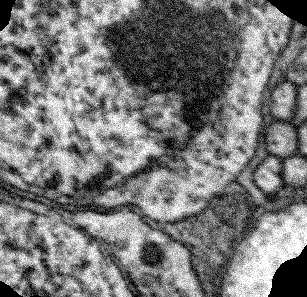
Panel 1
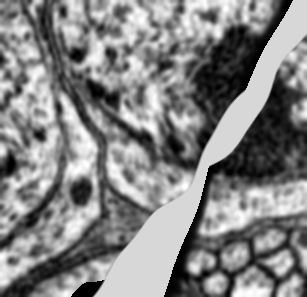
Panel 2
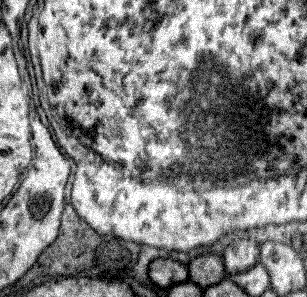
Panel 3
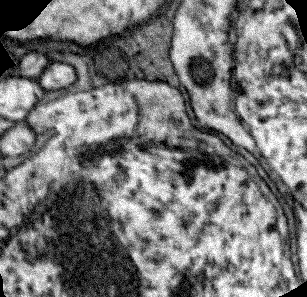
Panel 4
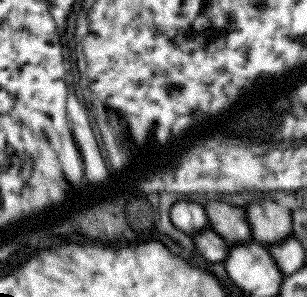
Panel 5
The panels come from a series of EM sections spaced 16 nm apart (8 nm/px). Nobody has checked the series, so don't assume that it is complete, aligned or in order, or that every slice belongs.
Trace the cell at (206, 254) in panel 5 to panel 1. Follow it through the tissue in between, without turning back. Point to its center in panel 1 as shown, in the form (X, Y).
(296, 170)

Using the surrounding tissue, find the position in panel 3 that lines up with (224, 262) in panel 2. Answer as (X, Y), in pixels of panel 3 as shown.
(196, 274)

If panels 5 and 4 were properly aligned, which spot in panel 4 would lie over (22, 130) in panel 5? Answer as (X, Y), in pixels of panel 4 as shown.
(280, 95)

